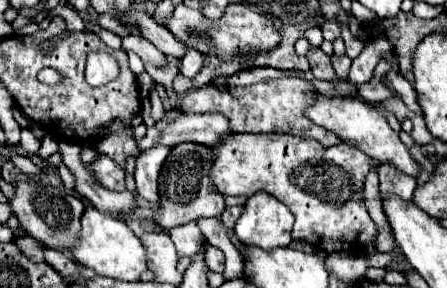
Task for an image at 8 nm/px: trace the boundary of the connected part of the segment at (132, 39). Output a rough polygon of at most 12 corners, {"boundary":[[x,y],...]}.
{"boundary":[[143,36],[123,38],[123,50],[133,50],[143,62],[157,64],[163,54]]}

